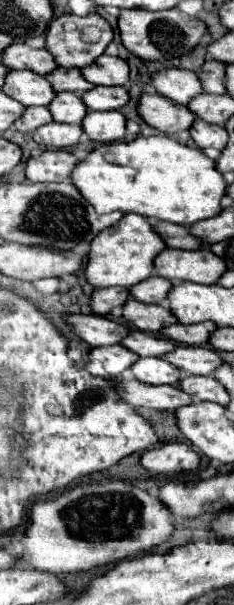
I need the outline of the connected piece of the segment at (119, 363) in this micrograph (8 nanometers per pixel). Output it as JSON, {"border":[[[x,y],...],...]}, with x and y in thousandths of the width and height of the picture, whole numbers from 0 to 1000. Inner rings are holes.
{"border":[[[496,569],[496,572],[385,575],[376,592],[427,595],[470,621],[513,621],[530,612],[547,612],[590,595],[590,585],[564,585],[556,579],[530,579],[530,572]]]}

